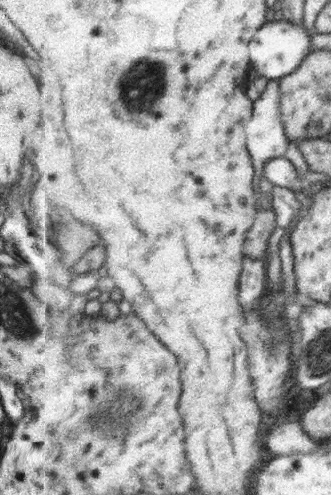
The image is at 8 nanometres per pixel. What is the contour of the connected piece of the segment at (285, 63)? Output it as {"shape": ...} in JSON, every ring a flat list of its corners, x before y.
{"shape":[[284,18,281,21,268,21,252,41,252,66,258,76,280,80,294,74,312,50,315,50,313,39,302,24,294,24]]}

